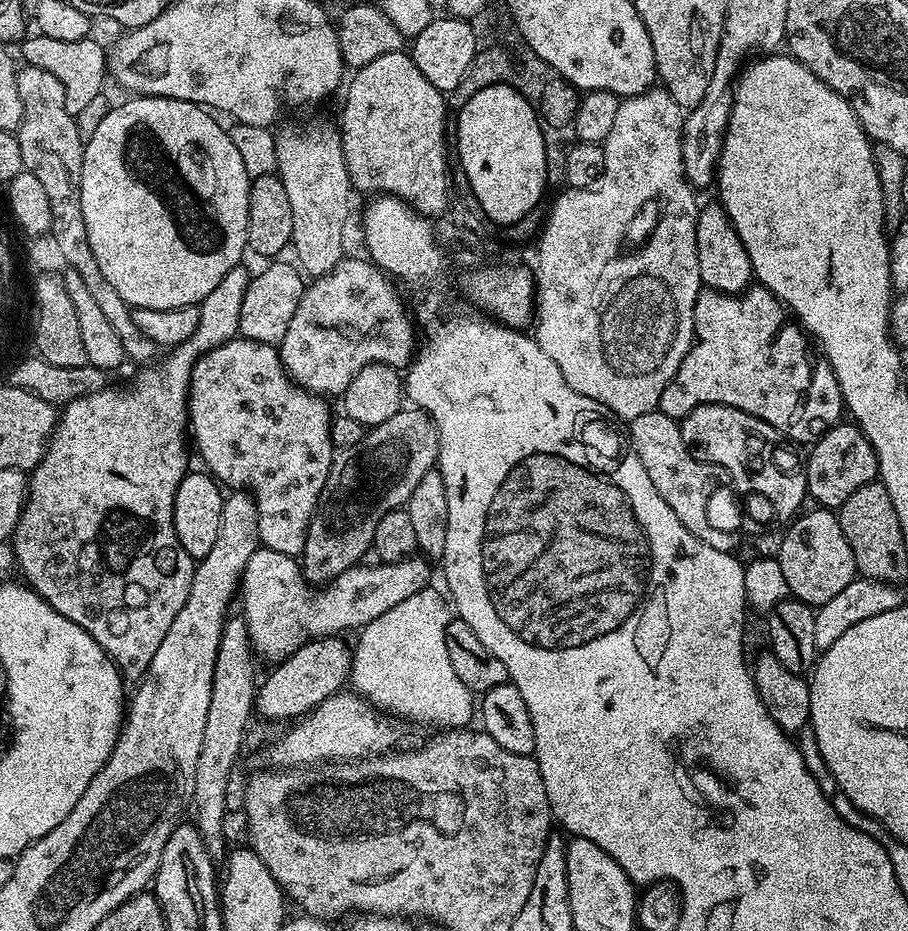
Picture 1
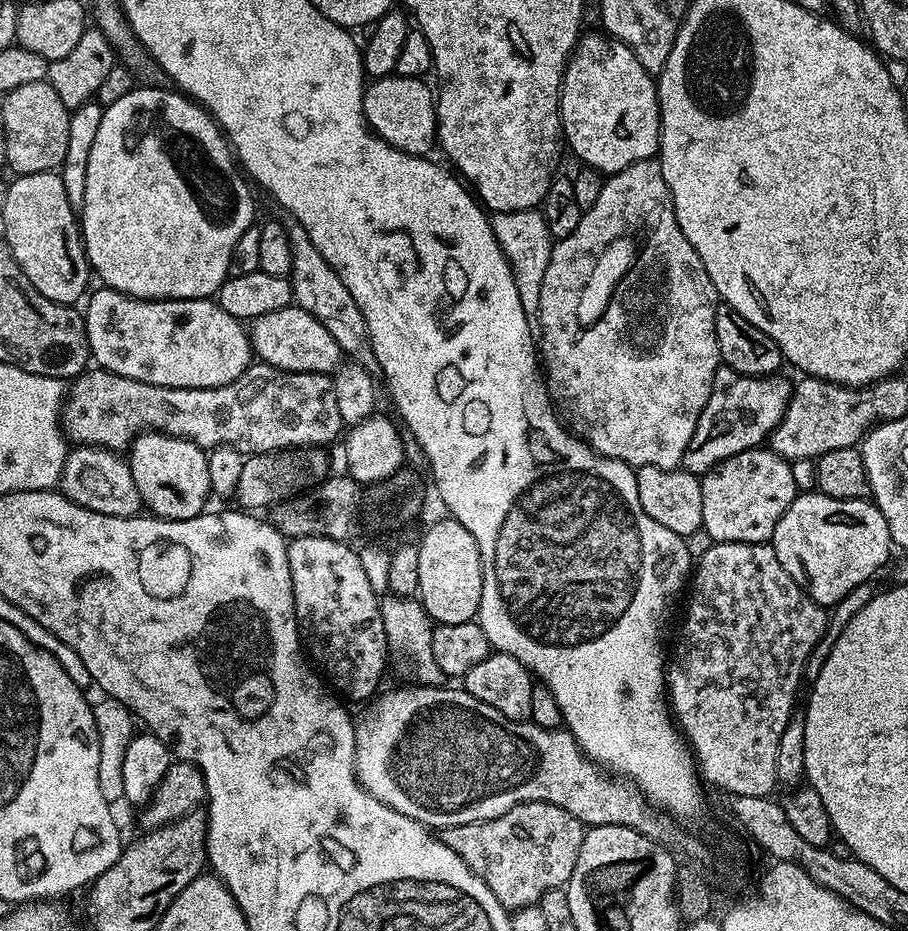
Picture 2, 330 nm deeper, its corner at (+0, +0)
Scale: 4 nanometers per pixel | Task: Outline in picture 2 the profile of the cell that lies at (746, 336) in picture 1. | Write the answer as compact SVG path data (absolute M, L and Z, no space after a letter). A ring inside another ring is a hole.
M719 368L714 374L710 398L698 418L698 426L694 426L694 438L690 438L690 446L686 446L684 471L701 477L726 458L742 454L742 450L761 447L778 422L782 422L782 414L786 414L793 385L787 384L782 377L780 374L763 378L743 376L732 368Z

